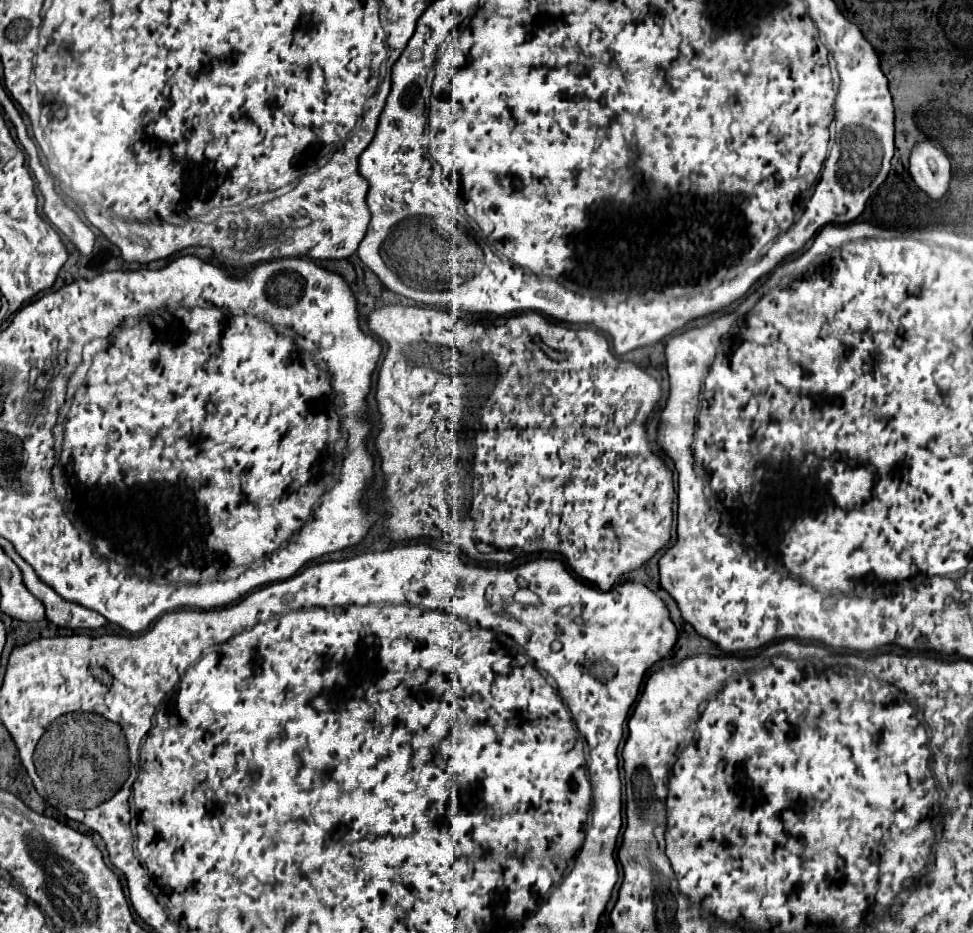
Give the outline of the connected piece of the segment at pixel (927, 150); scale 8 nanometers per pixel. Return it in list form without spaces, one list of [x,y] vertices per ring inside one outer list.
[[[918,143],[910,155],[910,175],[932,201],[940,201],[950,185],[950,161],[932,143]]]

